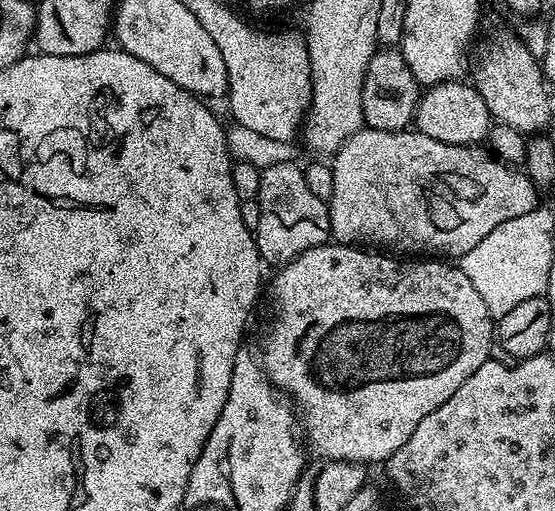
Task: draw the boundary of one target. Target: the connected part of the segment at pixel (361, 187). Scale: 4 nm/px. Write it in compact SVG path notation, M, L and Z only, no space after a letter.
M361 128L354 136L350 136L350 140L346 140L346 144L342 144L342 148L336 151L330 162L334 172L334 192L327 203L330 224L332 225L331 237L342 246L355 244L360 248L387 248L400 256L420 256L423 255L420 253L425 250L428 253L425 255L428 256L443 256L448 260L460 259L463 254L470 252L470 248L474 248L479 242L486 240L486 236L490 236L490 232L494 232L494 228L498 228L498 224L506 224L506 220L514 220L514 216L526 216L526 212L535 210L538 206L538 202L536 202L538 187L524 173L523 169L513 168L509 163L500 161L495 154L487 149L484 149L485 151L480 149L484 148L479 145L442 144L438 140L430 140L430 136L419 132L405 132L403 130L386 132L385 130Z

